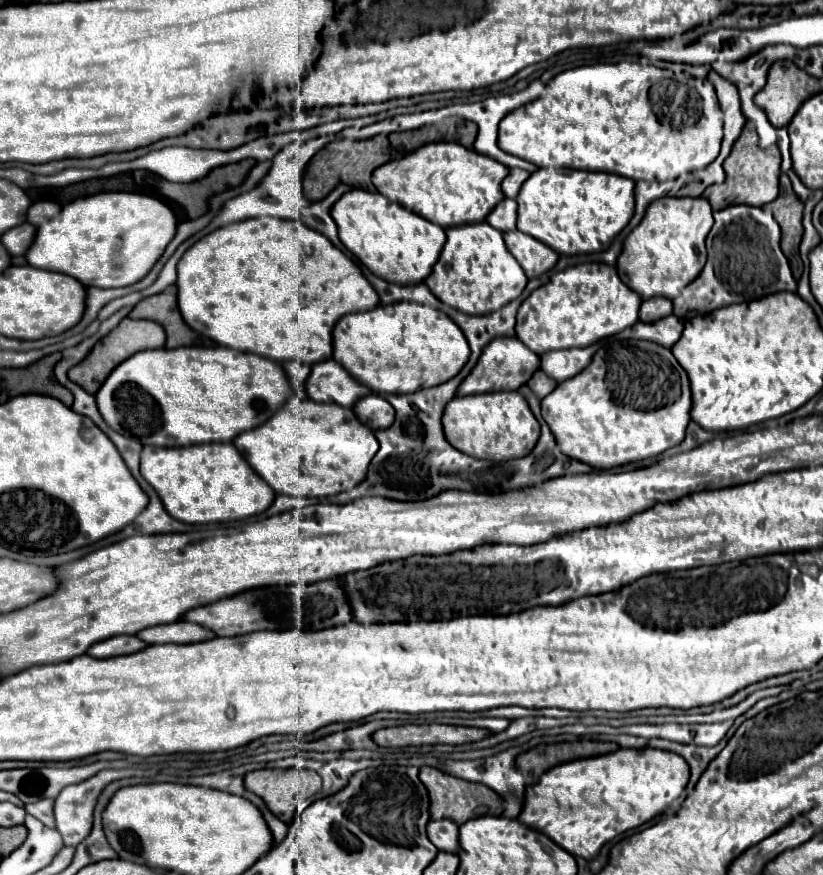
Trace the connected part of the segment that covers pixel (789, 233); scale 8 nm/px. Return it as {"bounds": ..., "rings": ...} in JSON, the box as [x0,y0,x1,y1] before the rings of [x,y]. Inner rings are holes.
{"bounds":[764,174,804,278],"rings":[[[786,174],[780,176],[778,198],[774,202],[766,204],[764,210],[772,212],[776,222],[780,224],[780,228],[782,228],[782,252],[790,260],[794,276],[800,278],[804,266],[802,266],[802,260],[800,260],[800,254],[798,254],[798,246],[800,246],[800,240],[802,240],[802,232],[804,232],[804,228],[802,228],[804,204],[800,202],[796,192],[792,190],[790,178]]]}

